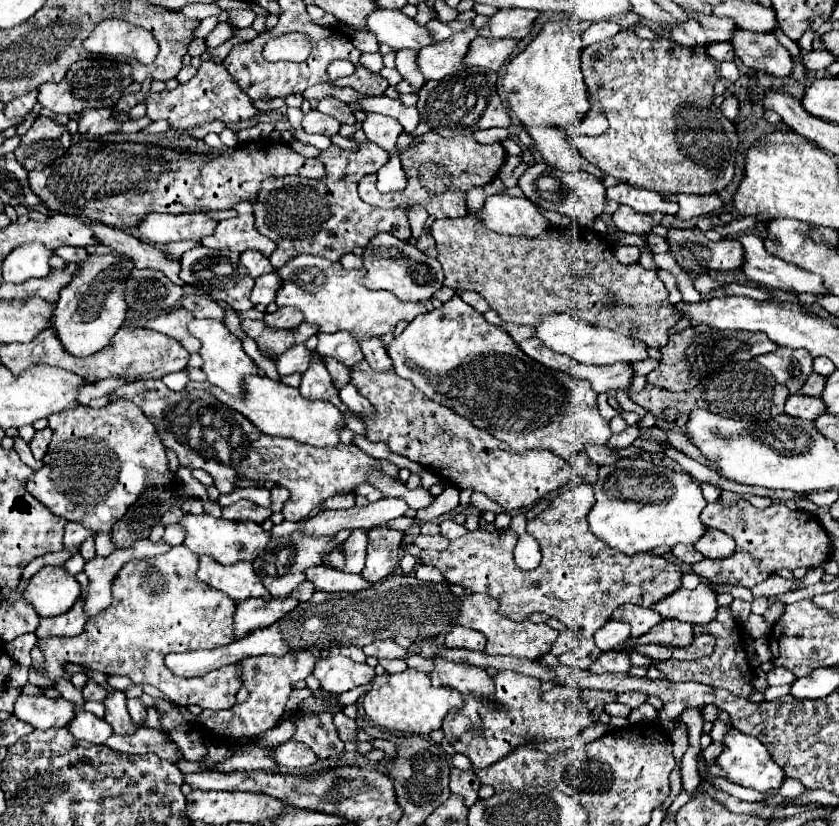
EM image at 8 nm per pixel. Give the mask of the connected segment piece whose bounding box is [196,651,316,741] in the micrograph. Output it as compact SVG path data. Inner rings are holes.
M296 651L284 657L264 655L264 657L248 657L248 659L238 661L240 681L248 689L248 699L242 703L236 703L232 709L226 709L226 711L204 709L200 715L196 715L200 729L204 729L206 733L214 737L224 737L224 739L232 737L232 741L248 741L268 731L284 715L284 707L288 703L290 693L294 691L294 683L300 679L306 679L312 673L314 659L316 657L308 651ZM230 725L232 725L232 733L230 733Z

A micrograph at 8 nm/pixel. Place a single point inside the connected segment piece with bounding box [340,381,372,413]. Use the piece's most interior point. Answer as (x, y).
(349, 395)

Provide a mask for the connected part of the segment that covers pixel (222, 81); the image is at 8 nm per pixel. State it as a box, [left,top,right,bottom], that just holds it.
[146,61,256,143]

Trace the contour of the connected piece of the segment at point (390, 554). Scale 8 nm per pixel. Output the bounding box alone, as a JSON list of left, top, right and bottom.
[362,525,404,581]

